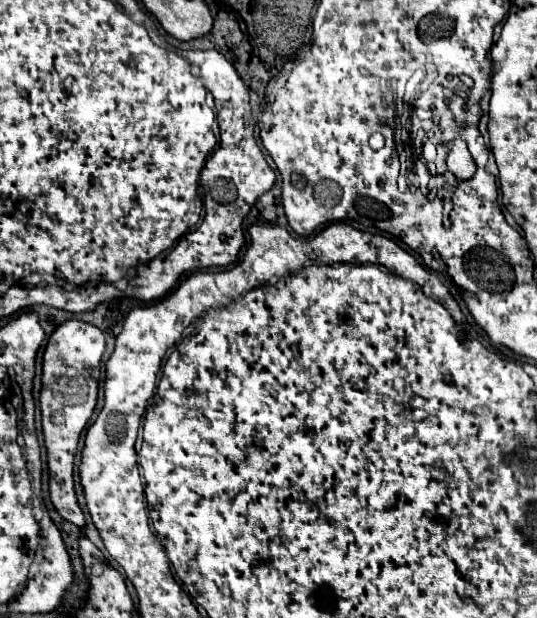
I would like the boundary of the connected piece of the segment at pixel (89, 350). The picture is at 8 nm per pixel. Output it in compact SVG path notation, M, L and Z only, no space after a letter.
M67 320L51 334L43 354L43 388L39 402L41 402L43 436L47 446L47 464L51 474L49 480L51 502L65 520L77 524L79 528L85 526L85 516L75 496L73 464L75 464L79 436L87 426L87 420L91 418L93 408L97 404L103 352L105 352L105 336L97 326L87 324L83 320Z

